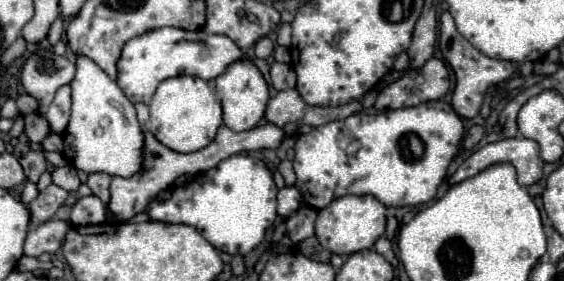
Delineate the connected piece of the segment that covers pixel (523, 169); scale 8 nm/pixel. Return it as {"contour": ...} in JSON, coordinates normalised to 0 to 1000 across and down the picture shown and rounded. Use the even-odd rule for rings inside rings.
{"contour":[[[899,491],[899,498],[885,498],[874,512],[863,512],[856,527],[849,527],[846,541],[839,541],[814,598],[810,612],[796,633],[800,655],[814,655],[849,612],[856,612],[860,598],[885,584],[885,577],[902,577],[913,591],[917,605],[917,641],[924,662],[941,662],[949,648],[959,641],[963,612],[959,612],[959,562],[956,562],[956,512],[949,498],[934,498],[934,491]]]}

